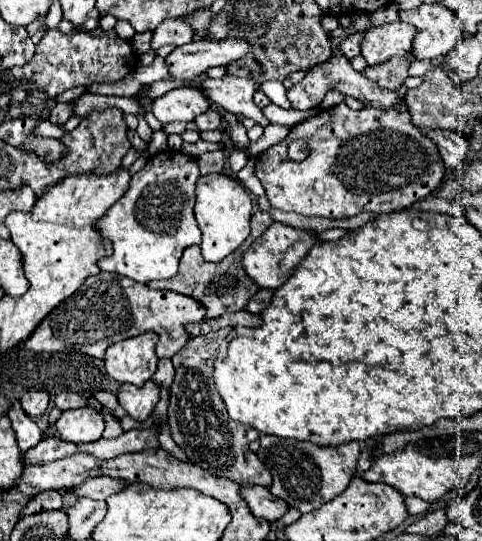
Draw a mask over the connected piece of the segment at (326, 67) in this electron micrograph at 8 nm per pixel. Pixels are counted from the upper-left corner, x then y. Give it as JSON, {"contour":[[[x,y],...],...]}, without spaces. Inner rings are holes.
{"contour":[[[332,56],[328,62],[322,62],[322,64],[316,64],[302,82],[294,84],[286,96],[292,104],[294,110],[310,110],[314,106],[318,106],[324,98],[324,94],[330,90],[330,88],[336,88],[340,90],[342,94],[346,96],[354,96],[356,100],[368,104],[368,106],[374,106],[374,108],[392,108],[396,106],[396,102],[400,102],[400,94],[396,92],[390,92],[390,90],[382,90],[376,82],[368,80],[362,72],[356,72],[352,66],[350,66],[350,60],[346,60],[344,56]]]}

